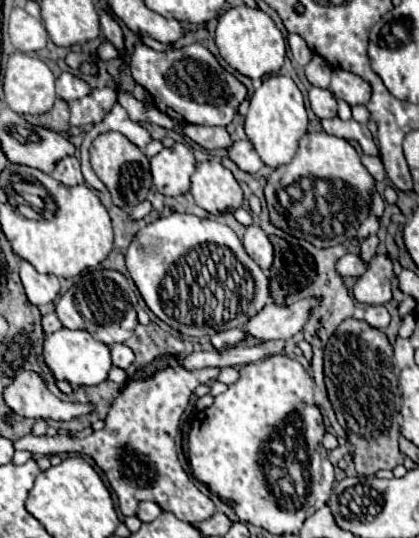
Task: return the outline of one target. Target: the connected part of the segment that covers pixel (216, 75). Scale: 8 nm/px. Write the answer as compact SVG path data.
M137 43L131 55L131 75L153 97L155 107L175 121L193 125L223 125L227 127L239 103L247 97L247 89L203 45L187 45L171 51L155 51L145 43Z

